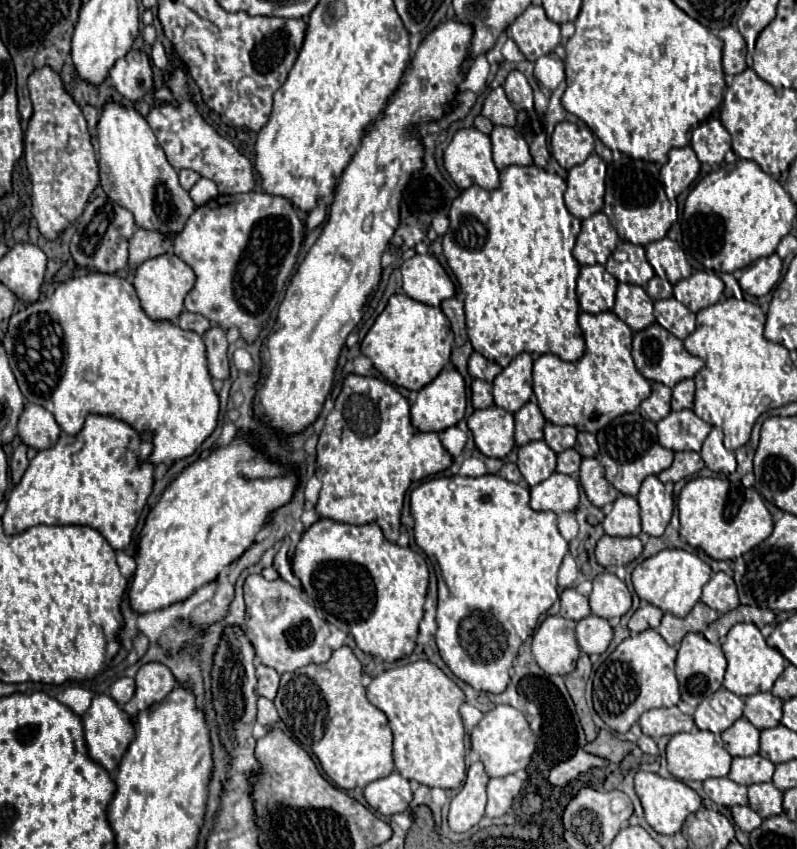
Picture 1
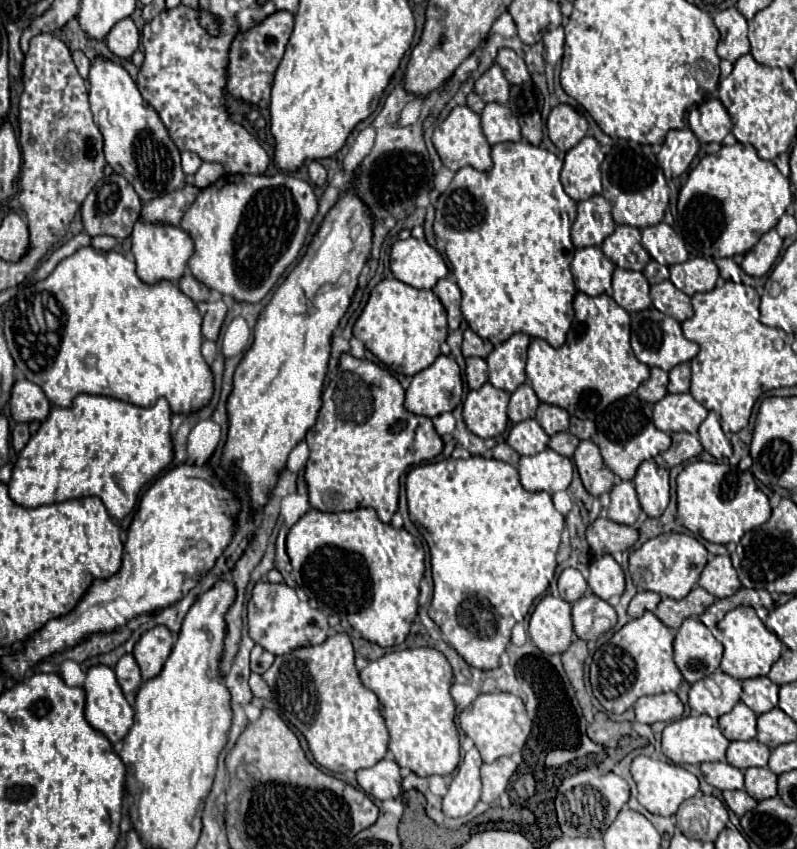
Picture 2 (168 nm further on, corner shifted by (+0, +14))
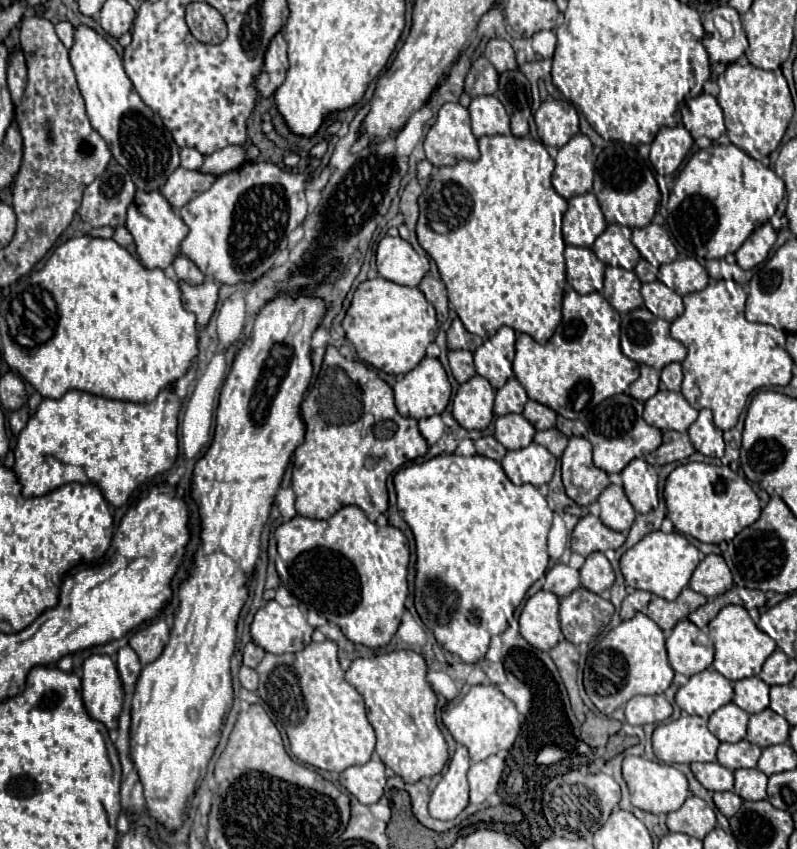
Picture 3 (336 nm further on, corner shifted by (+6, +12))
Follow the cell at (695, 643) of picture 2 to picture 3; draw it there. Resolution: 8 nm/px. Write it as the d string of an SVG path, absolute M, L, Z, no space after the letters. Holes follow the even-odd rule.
M681 620L667 638L667 654L675 672L693 676L713 664L713 642L691 620Z

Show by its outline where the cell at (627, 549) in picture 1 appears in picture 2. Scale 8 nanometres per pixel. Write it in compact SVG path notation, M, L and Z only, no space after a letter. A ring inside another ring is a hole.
M597 518L589 528L587 528L587 542L597 556L605 556L605 548L609 554L613 552L623 552L631 548L639 538L637 528L617 524L609 518Z

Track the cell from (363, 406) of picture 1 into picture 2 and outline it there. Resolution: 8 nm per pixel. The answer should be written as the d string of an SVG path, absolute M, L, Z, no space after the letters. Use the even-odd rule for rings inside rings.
M341 354L339 372L323 390L323 406L315 426L307 432L311 456L305 466L305 480L309 486L309 504L321 512L345 512L361 506L377 510L379 518L389 524L397 512L399 478L401 474L423 460L431 460L443 452L443 440L433 428L431 418L411 414L403 406L405 390L399 380L375 362Z

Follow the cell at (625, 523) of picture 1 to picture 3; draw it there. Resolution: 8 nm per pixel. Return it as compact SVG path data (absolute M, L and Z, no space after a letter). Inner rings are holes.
M609 484L601 494L599 494L599 506L601 506L601 522L615 530L615 532L627 532L631 524L635 522L637 512L633 510L631 502L627 500L625 492L621 486Z

